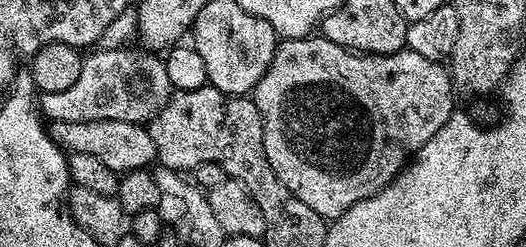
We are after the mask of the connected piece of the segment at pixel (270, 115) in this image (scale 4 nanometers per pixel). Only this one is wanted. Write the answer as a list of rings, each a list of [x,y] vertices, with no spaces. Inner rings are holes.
[[[307,37],[279,42],[264,77],[260,77],[254,87],[252,98],[262,118],[264,153],[268,157],[268,165],[272,165],[278,180],[288,185],[290,192],[300,197],[300,201],[304,201],[308,209],[316,209],[316,213],[320,213],[323,219],[333,221],[339,219],[348,209],[352,209],[352,205],[380,193],[398,176],[398,172],[406,166],[414,152],[422,148],[430,140],[432,133],[436,133],[436,129],[440,129],[440,125],[444,125],[444,121],[448,121],[448,117],[454,114],[454,91],[456,92],[456,87],[449,70],[441,62],[420,57],[420,53],[415,51],[403,49],[391,55],[368,55],[350,51],[347,47],[341,47],[321,37]]]

